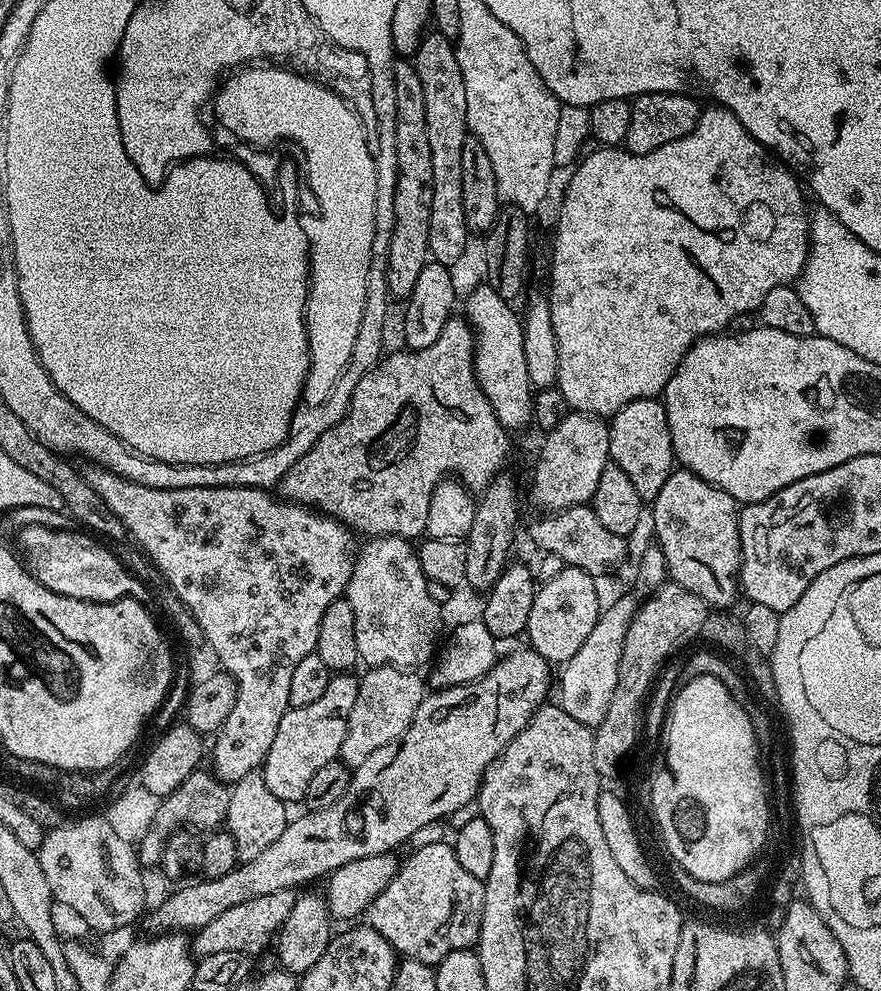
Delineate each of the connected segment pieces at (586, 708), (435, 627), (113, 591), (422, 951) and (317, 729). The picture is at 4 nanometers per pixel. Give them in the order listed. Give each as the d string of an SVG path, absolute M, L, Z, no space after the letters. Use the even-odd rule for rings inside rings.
M620 596L612 605L601 611L594 628L582 643L578 652L562 664L558 672L558 703L570 718L578 718L586 727L595 729L610 710L610 698L614 698L614 686L618 682L618 666L622 662L622 646L626 642L626 630L636 614L638 600L632 596Z
M373 536L365 544L368 545L365 548L363 545L357 551L356 564L352 568L352 577L346 593L350 607L354 609L354 635L358 642L360 660L366 662L368 668L391 666L419 669L419 664L427 665L437 651L438 641L441 639L442 612L442 606L434 602L434 598L430 598L429 580L424 577L419 551L414 547L413 541L404 540L401 536Z
M40 525L23 527L19 534L25 548L34 551L33 576L52 593L96 603L125 598L149 603L147 588L93 535L74 528L54 530Z
M451 843L412 848L409 853L403 857L398 874L390 878L390 886L368 907L366 924L378 930L401 957L435 966L446 954L472 948L479 941L484 881L459 864Z
M336 674L326 686L326 691L315 702L310 702L310 706L289 708L286 714L282 714L282 722L278 722L274 742L262 765L264 781L266 786L270 786L270 794L274 794L274 798L285 802L303 801L314 774L339 757L350 710L354 710L354 698L358 698L359 689L360 681L355 675Z

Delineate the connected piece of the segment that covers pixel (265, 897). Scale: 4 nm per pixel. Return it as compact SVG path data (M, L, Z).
M289 890L278 894L262 894L262 898L250 898L250 902L241 902L238 906L230 906L223 914L218 914L214 922L199 929L191 941L190 947L197 957L210 954L223 954L226 950L238 950L249 954L257 954L264 944L271 945L281 926L290 918L290 910L294 910L298 899L295 891Z

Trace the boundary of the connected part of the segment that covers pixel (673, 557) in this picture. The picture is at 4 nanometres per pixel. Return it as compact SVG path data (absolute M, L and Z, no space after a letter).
M677 467L666 478L658 498L650 502L655 543L662 550L671 583L698 594L716 610L728 610L740 587L740 514L738 501L726 490L710 486L692 472Z

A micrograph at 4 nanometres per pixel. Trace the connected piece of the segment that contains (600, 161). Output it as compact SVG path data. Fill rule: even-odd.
M723 106L711 107L712 108L705 107L703 111L701 111L700 121L696 123L694 130L690 130L690 134L686 134L674 142L666 142L666 146L658 146L658 150L654 150L650 154L634 154L620 146L600 146L596 153L583 157L583 159L571 169L570 173L572 173L572 177L568 180L568 189L565 190L564 201L560 204L560 221L556 224L556 241L552 244L552 285L546 288L548 305L550 306L550 319L554 321L554 338L558 338L558 374L556 375L555 387L560 389L562 398L566 398L569 409L577 412L589 412L591 416L611 418L616 415L618 410L622 410L622 406L626 406L630 402L634 402L635 400L650 400L659 397L664 391L666 382L670 382L674 370L678 370L682 358L702 337L723 333L725 329L727 329L729 322L734 318L755 313L757 309L759 309L762 298L766 298L766 294L770 294L770 290L774 290L774 286L782 286L783 284L796 282L800 277L800 272L803 271L807 264L809 256L810 208L804 205L806 192L802 187L801 181L798 179L797 173L793 171L787 163L777 159L764 145L758 143L758 141L745 130L742 122L738 122L738 118L729 108Z

